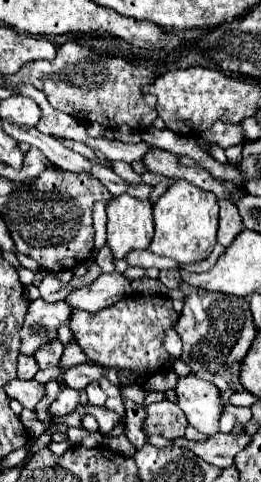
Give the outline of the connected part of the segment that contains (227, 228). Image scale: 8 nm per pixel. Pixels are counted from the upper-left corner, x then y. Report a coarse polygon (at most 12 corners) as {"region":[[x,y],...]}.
{"region":[[226,199],[220,205],[218,243],[228,247],[242,217],[238,207]]}

